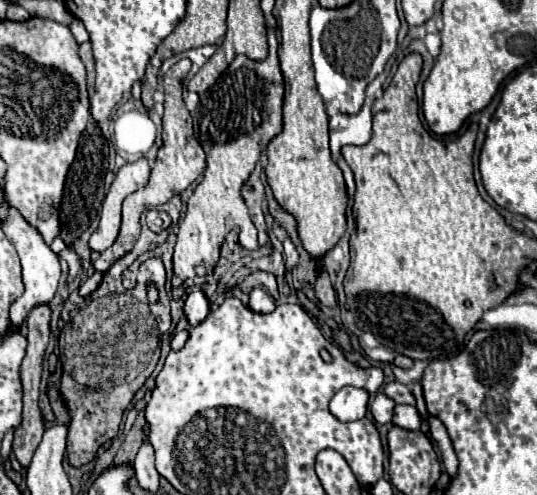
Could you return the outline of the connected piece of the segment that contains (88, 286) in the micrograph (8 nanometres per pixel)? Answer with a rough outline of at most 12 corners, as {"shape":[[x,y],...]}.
{"shape":[[99,272],[91,274],[81,286],[79,286],[79,294],[87,296],[91,294],[103,274]]}

